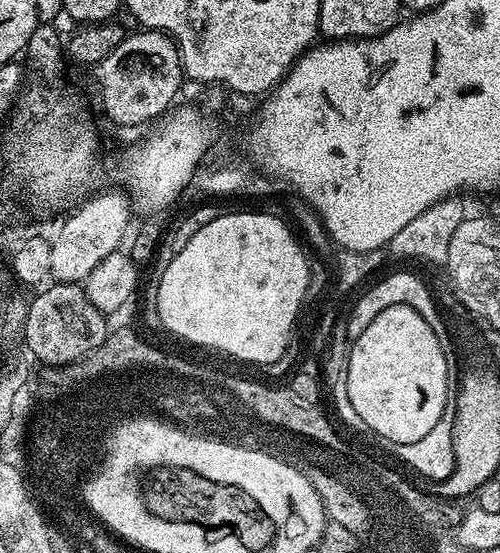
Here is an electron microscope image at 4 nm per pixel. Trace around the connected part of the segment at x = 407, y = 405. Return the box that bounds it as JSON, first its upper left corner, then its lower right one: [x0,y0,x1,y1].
[350,304,450,444]

